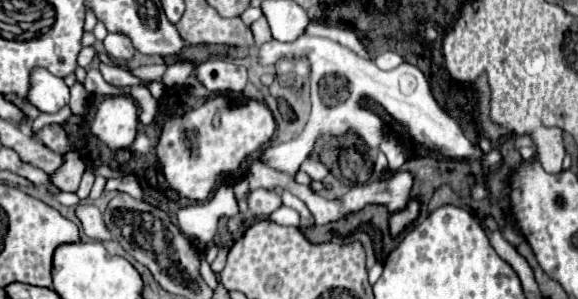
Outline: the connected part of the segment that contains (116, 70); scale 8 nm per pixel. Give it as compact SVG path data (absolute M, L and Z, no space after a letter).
M100 63L99 70L105 81L115 86L137 86L142 84L142 81L132 74L126 76L126 71L120 67Z

